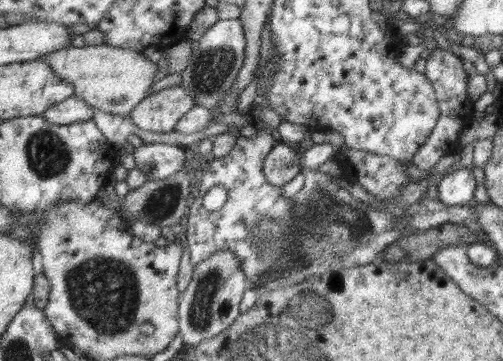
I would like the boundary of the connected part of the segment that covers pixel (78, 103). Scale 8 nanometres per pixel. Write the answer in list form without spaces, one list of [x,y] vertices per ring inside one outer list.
[[[73,94],[64,101],[50,106],[41,116],[47,122],[61,126],[73,124],[74,122],[92,120],[93,111],[92,107]]]

